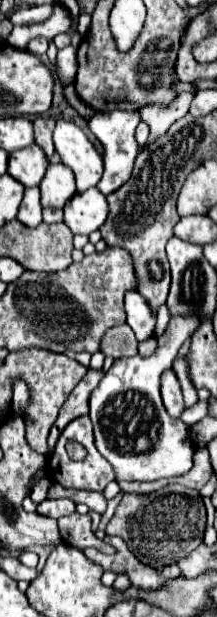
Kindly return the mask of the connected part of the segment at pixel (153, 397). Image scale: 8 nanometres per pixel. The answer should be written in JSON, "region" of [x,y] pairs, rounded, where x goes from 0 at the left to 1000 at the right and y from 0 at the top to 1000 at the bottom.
{"region":[[[797,514],[696,579],[539,582],[456,627],[419,637],[410,676],[438,692],[438,721],[512,750],[539,780],[779,776],[825,773],[889,757],[899,728],[853,712],[862,689],[834,679],[770,673],[733,637],[733,611],[760,598],[788,598],[825,562],[889,543],[917,524],[908,514]]]}

